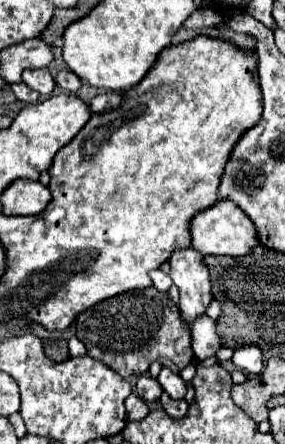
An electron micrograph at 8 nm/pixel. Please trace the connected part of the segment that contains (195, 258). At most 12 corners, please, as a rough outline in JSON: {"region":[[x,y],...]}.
{"region":[[192,247],[170,257],[180,317],[192,323],[212,301],[204,259]]}

